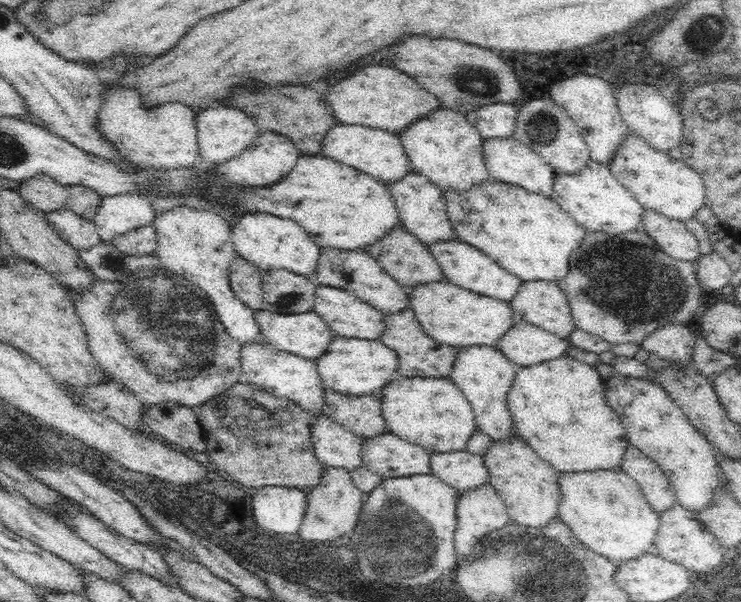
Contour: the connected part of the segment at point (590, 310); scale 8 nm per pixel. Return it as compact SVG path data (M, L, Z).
M645 230L624 232L624 234L616 234L616 236L604 234L603 232L586 232L584 242L580 244L580 248L576 248L576 250L572 252L571 256L572 260L569 259L570 274L566 276L565 280L557 282L558 287L567 297L576 328L598 336L610 345L636 344L641 346L643 341L648 339L648 336L651 336L652 332L656 332L656 330L660 330L660 328L666 328L666 326L670 326L670 324L688 325L690 320L696 318L701 313L706 304L704 292L700 289L699 281L696 277L695 263L672 258L668 253L662 251L656 244L656 240Z

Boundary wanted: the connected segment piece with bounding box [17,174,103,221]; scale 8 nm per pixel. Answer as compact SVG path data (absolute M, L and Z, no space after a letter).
M48 175L28 178L17 185L19 195L34 208L47 212L70 210L86 220L93 220L103 198L92 188L58 184Z

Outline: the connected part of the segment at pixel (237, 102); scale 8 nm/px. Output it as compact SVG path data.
M286 86L286 88L272 88L264 92L250 92L238 88L230 100L224 102L226 106L240 108L256 123L260 131L273 132L287 136L302 155L320 156L324 148L324 136L339 124L332 116L332 108L324 102L324 98L306 86Z

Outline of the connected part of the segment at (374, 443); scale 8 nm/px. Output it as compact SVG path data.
M390 432L362 442L363 466L382 478L430 474L431 453Z

